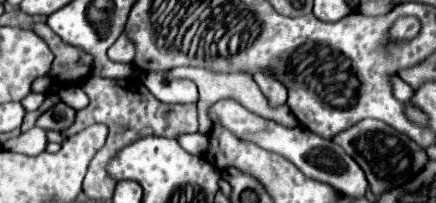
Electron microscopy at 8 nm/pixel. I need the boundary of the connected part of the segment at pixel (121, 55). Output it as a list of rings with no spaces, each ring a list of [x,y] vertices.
[[[122,32],[122,36],[108,48],[108,58],[114,62],[132,62],[134,60],[134,44],[132,40],[126,36],[126,32]]]

